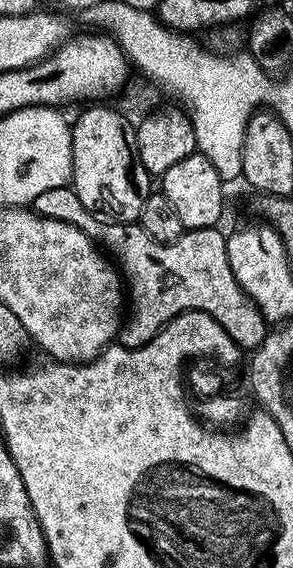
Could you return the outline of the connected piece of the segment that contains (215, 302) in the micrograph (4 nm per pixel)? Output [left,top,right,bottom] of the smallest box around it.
[31,185,271,351]

